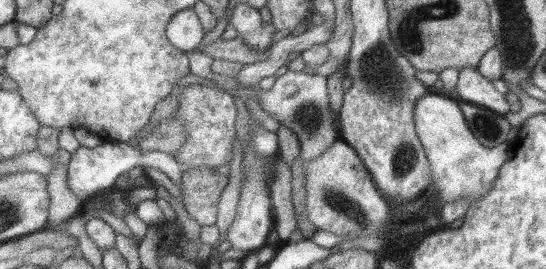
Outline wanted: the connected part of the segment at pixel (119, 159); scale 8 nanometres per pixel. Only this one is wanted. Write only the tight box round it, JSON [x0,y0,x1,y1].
[68,141,184,200]

